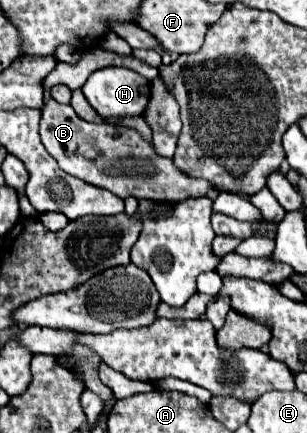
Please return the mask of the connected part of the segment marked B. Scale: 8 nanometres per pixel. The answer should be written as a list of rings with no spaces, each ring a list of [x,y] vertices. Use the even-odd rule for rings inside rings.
[[[49,101],[41,115],[41,141],[59,167],[89,185],[107,189],[121,199],[153,199],[163,203],[177,203],[191,197],[215,199],[221,189],[205,179],[193,179],[173,165],[171,159],[155,153],[153,145],[131,127],[117,127],[107,123],[87,123],[73,111],[71,105]]]

